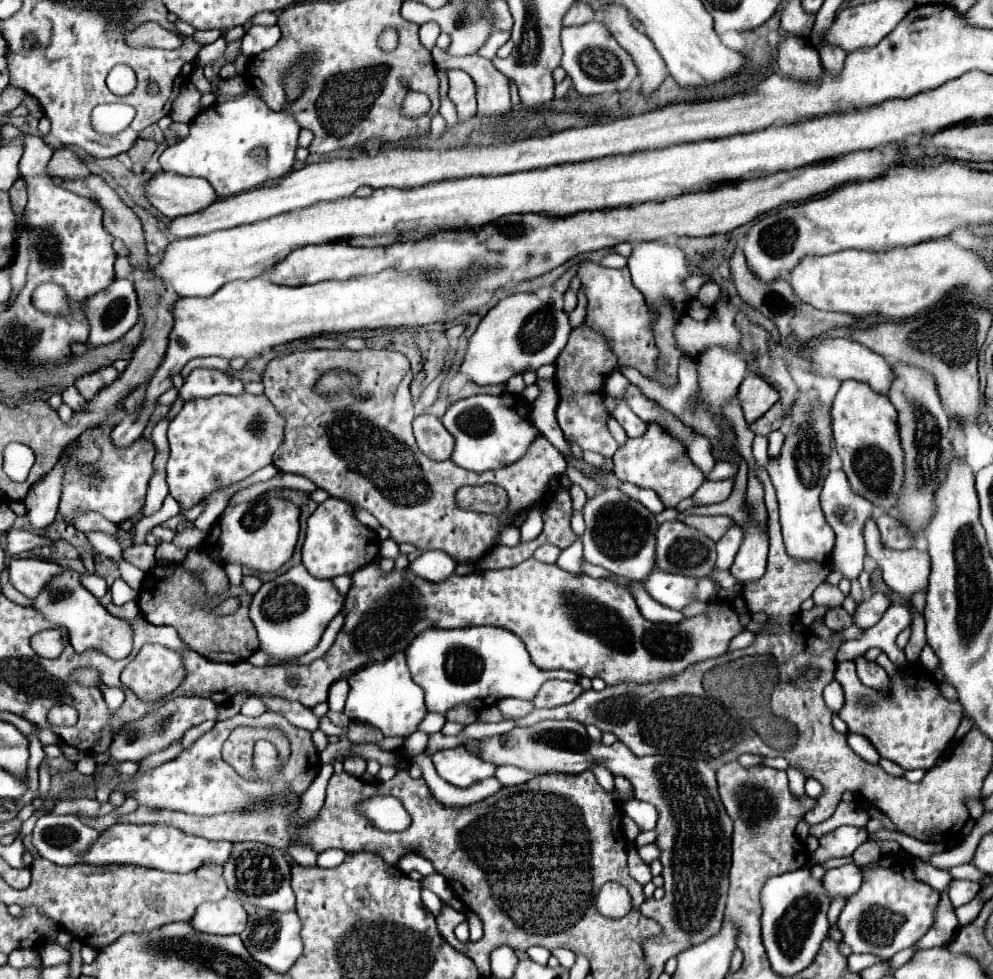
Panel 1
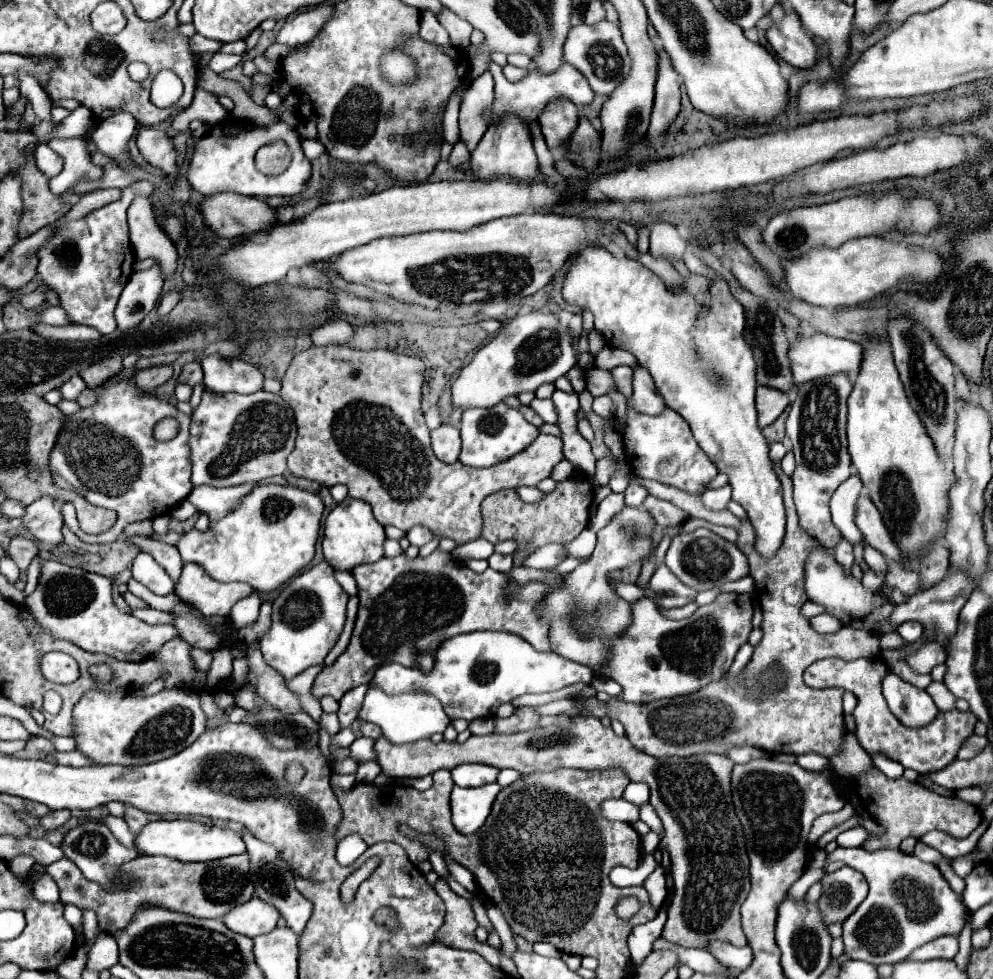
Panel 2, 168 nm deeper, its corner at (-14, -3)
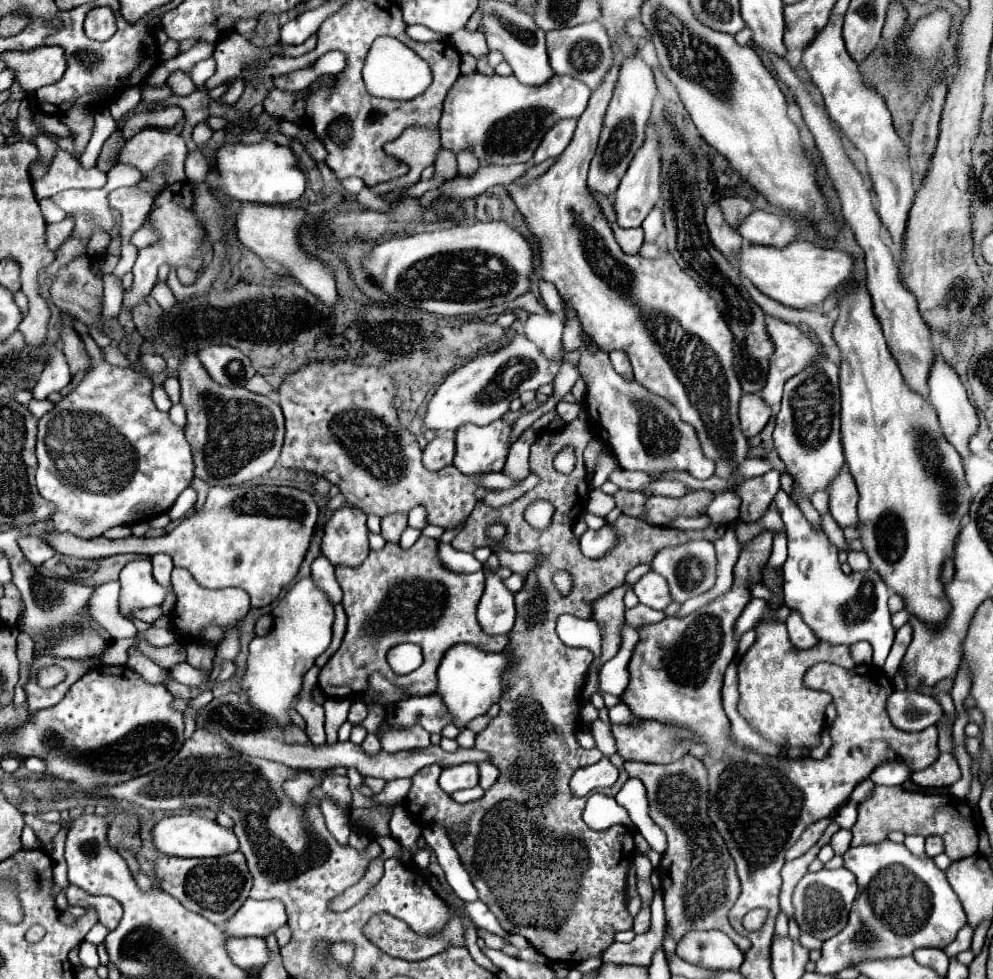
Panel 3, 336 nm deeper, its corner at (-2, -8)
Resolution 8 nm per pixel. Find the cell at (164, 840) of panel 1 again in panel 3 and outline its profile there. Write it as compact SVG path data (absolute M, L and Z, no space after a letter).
M198 815L164 817L152 827L150 835L156 851L170 857L222 857L232 851L238 851L238 839L230 829L224 829L216 821Z

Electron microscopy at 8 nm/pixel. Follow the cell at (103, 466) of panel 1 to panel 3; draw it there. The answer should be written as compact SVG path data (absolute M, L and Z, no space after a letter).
M80 335L80 339L92 359L92 367L82 383L38 421L36 485L40 495L56 505L52 517L56 531L92 539L100 537L110 527L132 525L136 521L146 521L152 515L166 513L176 497L192 483L194 463L184 431L172 423L168 413L156 409L150 379L130 367L108 365L90 335Z

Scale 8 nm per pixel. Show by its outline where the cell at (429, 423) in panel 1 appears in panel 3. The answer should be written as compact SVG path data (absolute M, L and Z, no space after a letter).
M436 437L432 439L426 449L422 451L422 463L430 471L438 471L452 463L454 457L454 441L448 437Z

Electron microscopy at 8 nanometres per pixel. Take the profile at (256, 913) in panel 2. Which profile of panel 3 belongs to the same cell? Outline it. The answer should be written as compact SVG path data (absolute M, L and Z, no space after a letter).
M256 901L246 903L226 923L224 933L228 937L268 937L286 923L286 911L280 901Z

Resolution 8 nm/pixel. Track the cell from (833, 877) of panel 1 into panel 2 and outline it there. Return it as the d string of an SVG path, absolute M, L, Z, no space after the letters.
M842 866L832 874L824 872L820 884L822 896L818 900L818 908L826 926L844 922L868 894L864 874L850 866Z

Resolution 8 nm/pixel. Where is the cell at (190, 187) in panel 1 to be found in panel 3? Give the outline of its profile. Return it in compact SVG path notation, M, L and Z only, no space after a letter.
M248 203L242 205L236 217L236 239L250 251L254 251L260 259L274 259L290 269L290 273L298 279L300 285L304 285L314 297L318 297L326 307L332 307L338 299L336 295L336 283L330 269L326 269L320 261L310 259L302 253L298 245L298 227L304 219L302 209L290 209L280 205L256 205Z

